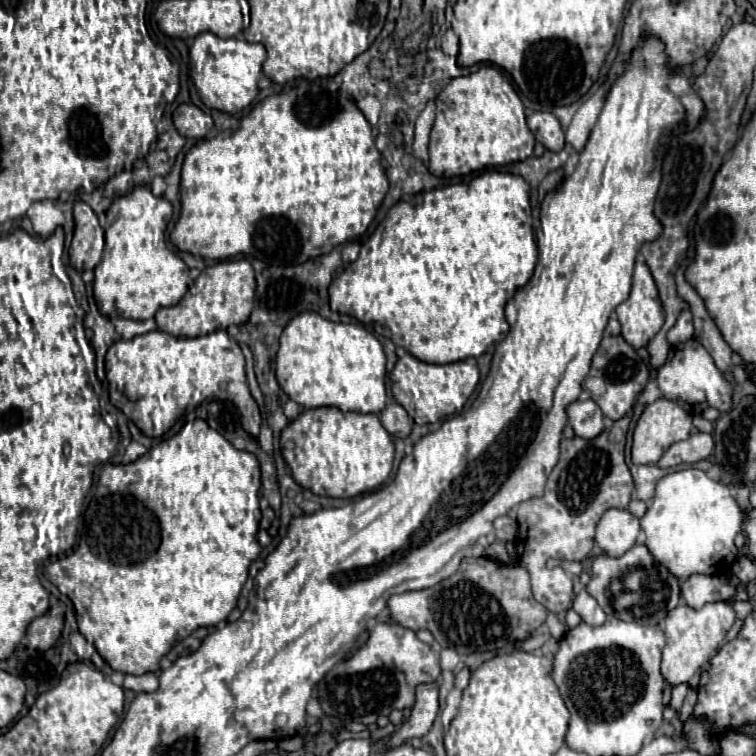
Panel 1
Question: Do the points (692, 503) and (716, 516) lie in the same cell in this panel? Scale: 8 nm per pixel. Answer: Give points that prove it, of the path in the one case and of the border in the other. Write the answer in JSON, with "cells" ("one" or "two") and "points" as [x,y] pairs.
{"cells":"one","points":[[705,504]]}

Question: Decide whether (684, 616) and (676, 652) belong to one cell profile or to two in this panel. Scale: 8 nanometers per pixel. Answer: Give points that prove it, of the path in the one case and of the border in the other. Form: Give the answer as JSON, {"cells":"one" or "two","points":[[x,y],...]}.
{"cells":"one","points":[[672,630]]}

